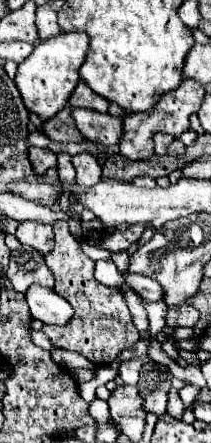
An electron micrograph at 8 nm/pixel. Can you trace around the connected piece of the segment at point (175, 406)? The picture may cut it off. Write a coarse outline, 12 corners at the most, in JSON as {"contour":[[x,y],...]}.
{"contour":[[176,388],[168,394],[168,412],[172,418],[182,418],[184,404]]}

